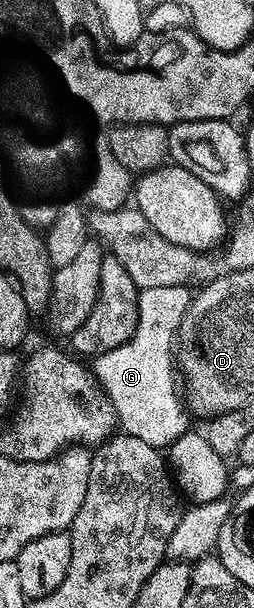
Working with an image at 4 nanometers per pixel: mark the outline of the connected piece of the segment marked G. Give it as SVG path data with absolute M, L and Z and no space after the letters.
M163 285L159 289L141 291L137 297L137 328L133 336L119 349L111 349L96 356L91 363L91 371L117 415L120 430L131 437L139 437L139 441L147 441L147 445L158 449L172 447L174 441L186 435L191 427L191 415L179 390L179 371L175 366L177 330L181 328L185 314L189 311L190 302L189 287Z

